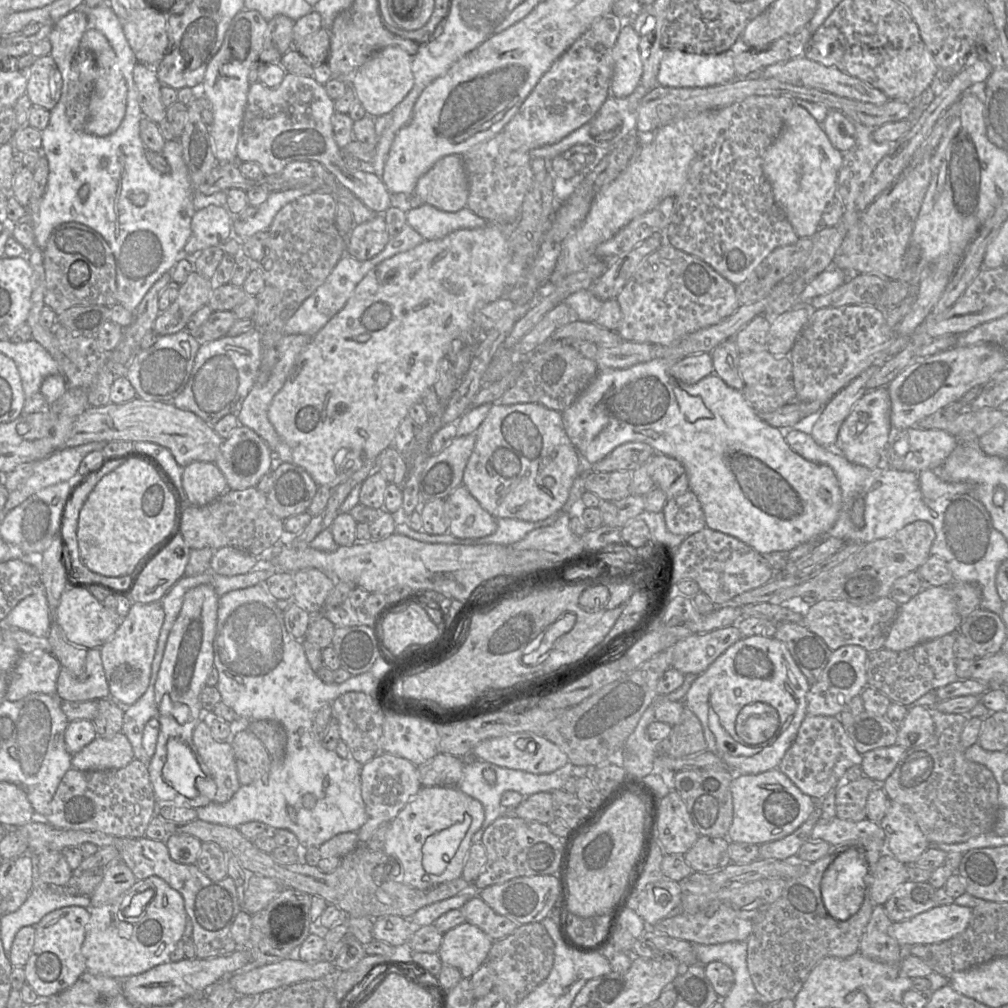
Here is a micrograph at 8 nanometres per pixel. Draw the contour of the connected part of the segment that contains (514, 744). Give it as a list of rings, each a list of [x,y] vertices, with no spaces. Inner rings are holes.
[[[515,733],[484,740],[477,744],[472,752],[481,760],[500,767],[522,770],[534,774],[551,773],[569,762],[568,756],[544,735],[535,733]]]

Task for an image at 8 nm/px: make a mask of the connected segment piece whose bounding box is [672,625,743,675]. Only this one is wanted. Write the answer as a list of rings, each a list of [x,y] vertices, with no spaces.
[[[737,625],[719,628],[708,633],[692,635],[679,640],[672,646],[672,668],[683,674],[700,675],[703,673],[727,648],[742,639]]]

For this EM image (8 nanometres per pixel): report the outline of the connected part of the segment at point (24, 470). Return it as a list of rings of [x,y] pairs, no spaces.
[[[90,442],[75,447],[57,450],[42,460],[23,463],[18,465],[13,471],[2,475],[2,483],[8,491],[8,499],[1,514],[6,515],[13,508],[19,506],[31,495],[43,488],[73,480],[77,477],[77,471],[81,460],[92,451],[101,451],[106,444],[106,442]]]

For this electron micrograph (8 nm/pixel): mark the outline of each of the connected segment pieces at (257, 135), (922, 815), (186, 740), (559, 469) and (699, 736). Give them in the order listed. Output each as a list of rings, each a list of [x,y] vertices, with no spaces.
[[[286,73],[280,85],[271,88],[258,80],[249,87],[237,158],[242,162],[257,163],[268,176],[280,175],[291,162],[319,162],[367,208],[383,214],[391,207],[390,192],[374,172],[349,170],[345,166],[333,134],[335,112],[334,100],[313,76]]]
[[[930,708],[934,722],[932,737],[922,745],[907,749],[894,771],[881,784],[890,801],[907,807],[916,820],[920,830],[930,844],[962,843],[981,834],[993,833],[1000,808],[998,783],[992,772],[982,764],[971,762],[965,758],[960,743],[962,730],[968,716],[962,714],[945,714]]]
[[[199,585],[194,588],[189,589],[183,600],[182,608],[178,617],[176,618],[164,650],[164,654],[161,660],[161,665],[157,673],[155,685],[154,685],[154,718],[156,718],[159,722],[159,734],[156,742],[156,748],[154,755],[150,758],[149,764],[147,766],[150,782],[153,788],[153,792],[156,798],[156,802],[159,807],[163,806],[174,806],[174,807],[192,807],[194,809],[203,807],[208,805],[212,800],[203,794],[203,786],[207,784],[205,777],[211,777],[211,773],[207,766],[205,765],[204,761],[202,760],[201,756],[197,752],[197,749],[193,743],[192,735],[196,725],[203,719],[208,718],[205,716],[202,710],[202,706],[200,703],[199,695],[202,689],[207,685],[206,681],[207,678],[214,667],[214,652],[213,652],[213,641],[216,633],[217,628],[217,614],[218,614],[218,600],[219,597],[216,594],[213,587],[210,585]]]
[[[495,402],[492,404],[484,421],[476,430],[475,446],[464,469],[462,484],[469,490],[471,495],[480,503],[480,505],[495,518],[512,518],[534,522],[546,519],[561,509],[566,503],[579,465],[580,453],[571,443],[566,434],[560,412],[548,409],[538,403],[502,405],[499,402]]]
[[[684,705],[680,721],[672,726],[669,740],[668,755],[675,758],[707,750],[701,722],[686,705]]]

